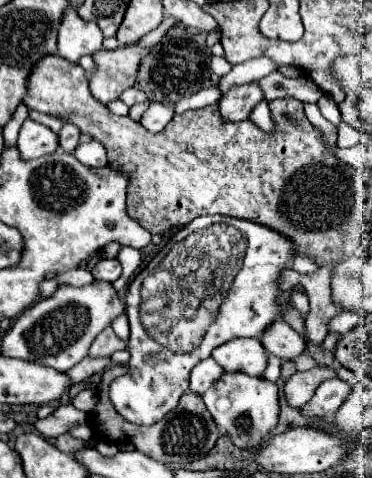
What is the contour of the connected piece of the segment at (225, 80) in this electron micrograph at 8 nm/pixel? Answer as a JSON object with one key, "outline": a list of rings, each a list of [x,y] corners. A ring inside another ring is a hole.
{"outline":[[[254,58],[254,60],[248,60],[244,64],[240,64],[240,66],[234,66],[226,76],[220,78],[216,88],[224,96],[232,86],[254,82],[258,78],[264,78],[270,72],[272,72],[272,62],[268,62],[268,58]]]}

